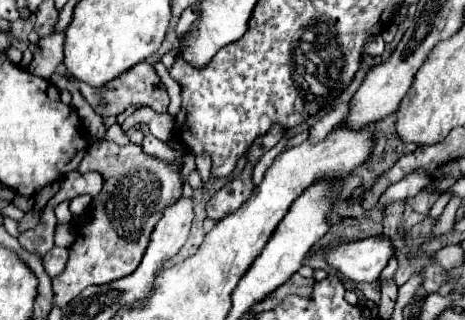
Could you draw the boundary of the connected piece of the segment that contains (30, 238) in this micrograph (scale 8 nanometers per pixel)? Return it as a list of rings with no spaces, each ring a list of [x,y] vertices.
[[[49,202],[41,212],[41,222],[23,234],[19,234],[18,241],[22,248],[33,254],[40,254],[42,258],[54,247],[55,226],[57,218],[53,214],[55,204]]]

